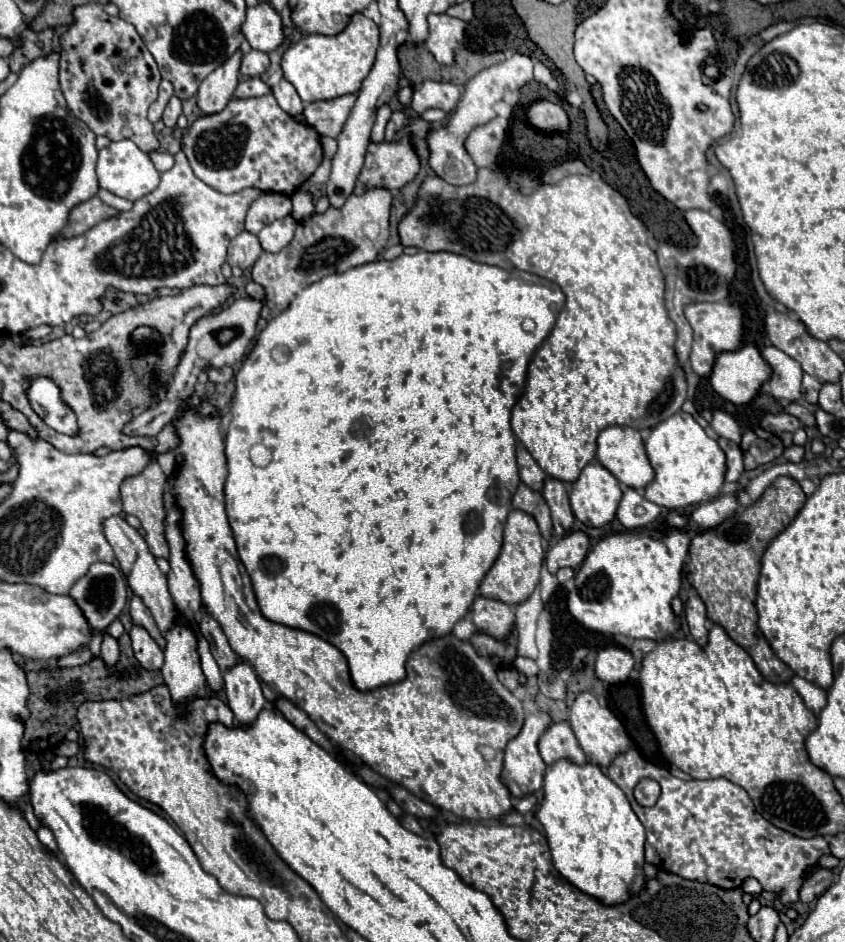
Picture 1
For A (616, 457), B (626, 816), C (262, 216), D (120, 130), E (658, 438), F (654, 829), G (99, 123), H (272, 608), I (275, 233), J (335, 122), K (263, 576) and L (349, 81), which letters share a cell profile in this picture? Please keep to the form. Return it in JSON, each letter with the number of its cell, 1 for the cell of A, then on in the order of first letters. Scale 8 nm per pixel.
{"A":1,"B":2,"C":3,"D":4,"E":5,"F":6,"G":4,"H":7,"I":8,"J":9,"K":7,"L":10}

